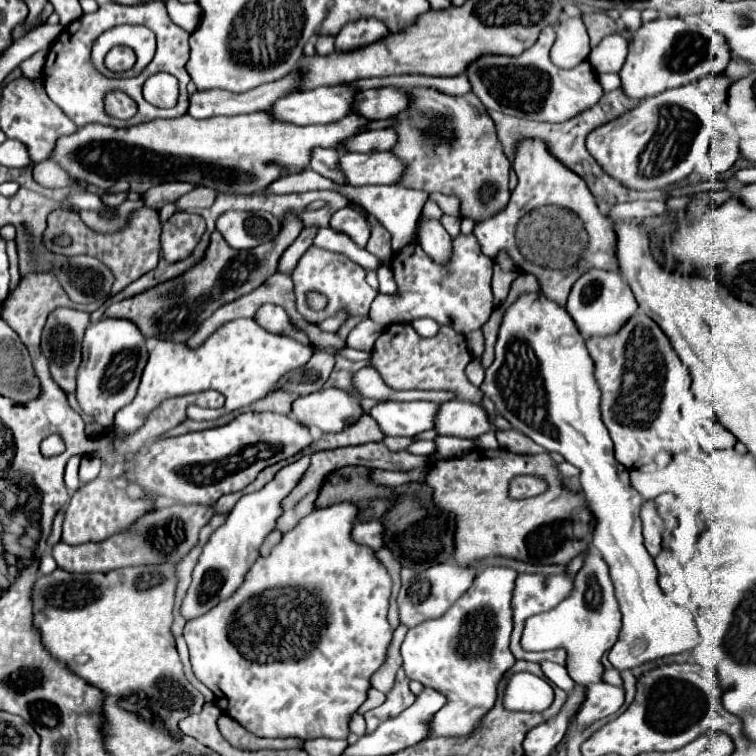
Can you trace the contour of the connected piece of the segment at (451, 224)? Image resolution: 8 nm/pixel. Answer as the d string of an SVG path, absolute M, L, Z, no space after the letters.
M443 215L441 217L441 225L447 229L447 233L451 237L457 237L459 235L459 223L461 223L459 217L449 217L449 215Z

